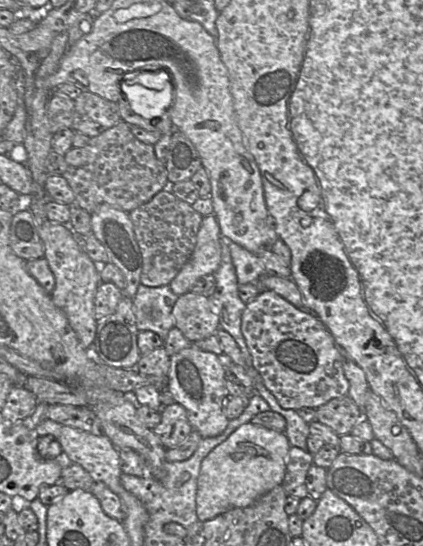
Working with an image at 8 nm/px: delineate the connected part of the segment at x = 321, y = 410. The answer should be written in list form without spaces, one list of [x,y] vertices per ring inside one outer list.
[[[348,395],[331,399],[316,409],[316,420],[339,436],[349,434],[362,417],[363,413]]]

